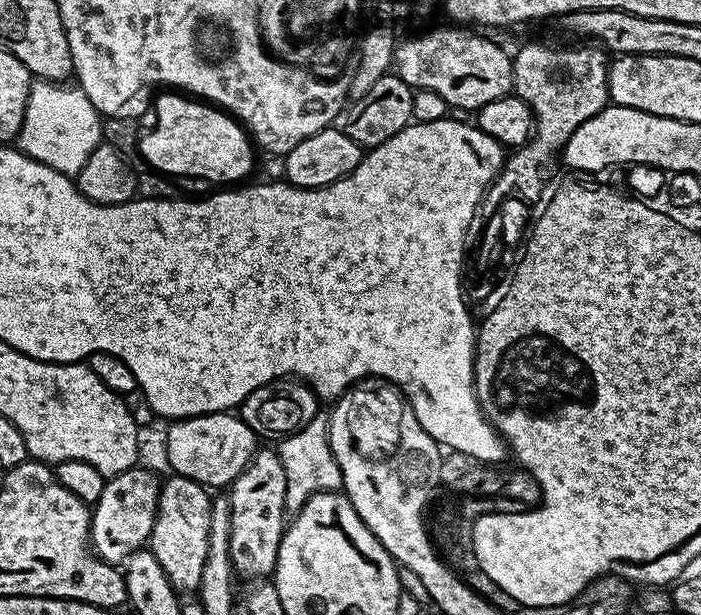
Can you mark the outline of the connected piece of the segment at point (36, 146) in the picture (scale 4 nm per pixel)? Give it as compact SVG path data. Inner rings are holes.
M64 82L33 83L28 95L26 118L22 122L22 130L18 137L18 147L30 158L58 169L63 176L75 178L80 173L80 168L86 166L86 158L90 158L91 152L102 143L102 117L81 88L78 86L67 88L68 86Z

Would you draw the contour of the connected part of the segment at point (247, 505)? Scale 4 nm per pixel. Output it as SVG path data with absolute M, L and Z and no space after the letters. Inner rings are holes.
M276 450L257 451L227 493L230 506L230 559L237 573L264 578L276 567L278 546L286 527L286 475Z

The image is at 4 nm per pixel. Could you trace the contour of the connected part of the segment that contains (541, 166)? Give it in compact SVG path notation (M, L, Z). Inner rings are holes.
M532 42L515 53L512 61L513 93L532 108L533 133L528 143L509 155L506 165L496 176L494 190L489 191L489 199L484 205L485 217L497 213L501 204L497 196L500 194L540 200L547 191L546 181L556 172L555 166L549 163L555 156L557 159L582 122L609 105L609 55L597 45L585 45L558 48Z

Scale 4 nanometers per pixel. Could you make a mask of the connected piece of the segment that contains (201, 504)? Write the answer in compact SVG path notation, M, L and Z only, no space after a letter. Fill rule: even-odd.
M175 474L169 477L169 480L165 479L160 486L150 551L154 558L158 558L158 566L166 570L166 578L170 578L177 593L192 594L199 589L202 582L202 566L206 566L213 497L205 485L190 478Z

